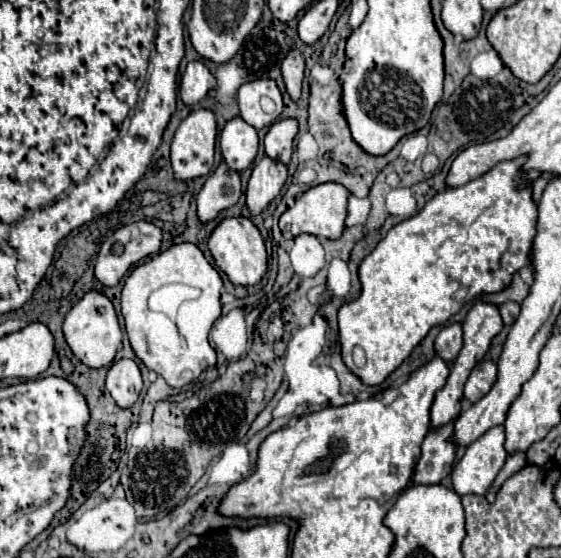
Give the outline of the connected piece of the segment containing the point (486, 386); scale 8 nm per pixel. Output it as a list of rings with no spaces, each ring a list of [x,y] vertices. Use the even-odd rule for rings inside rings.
[[[480,362],[476,364],[476,368],[472,370],[466,386],[464,386],[464,398],[474,404],[478,402],[486,390],[490,390],[490,386],[494,384],[496,378],[496,364],[494,362]]]

